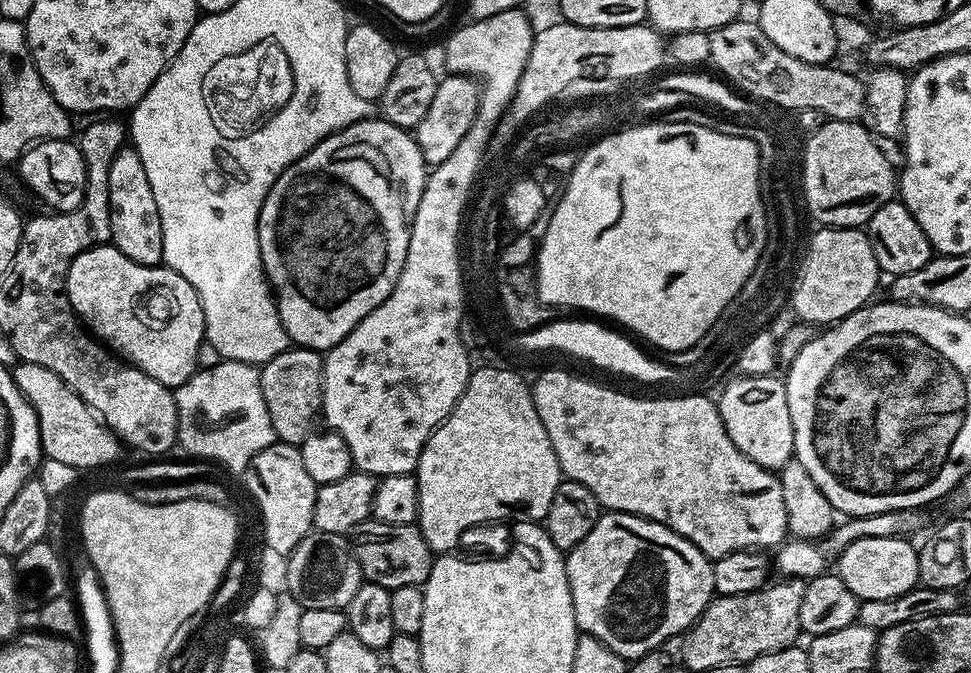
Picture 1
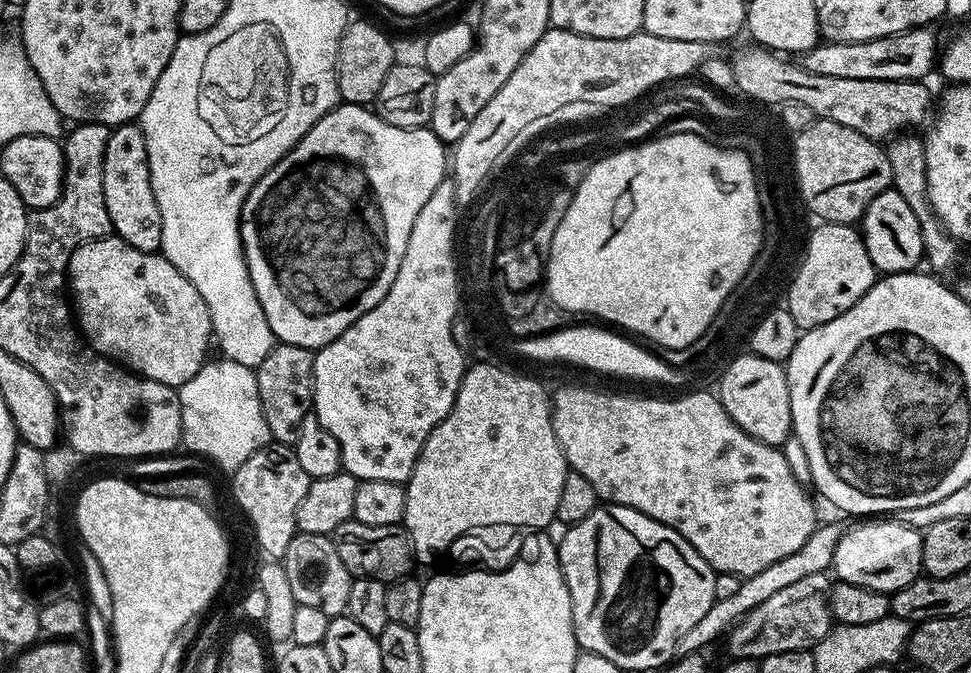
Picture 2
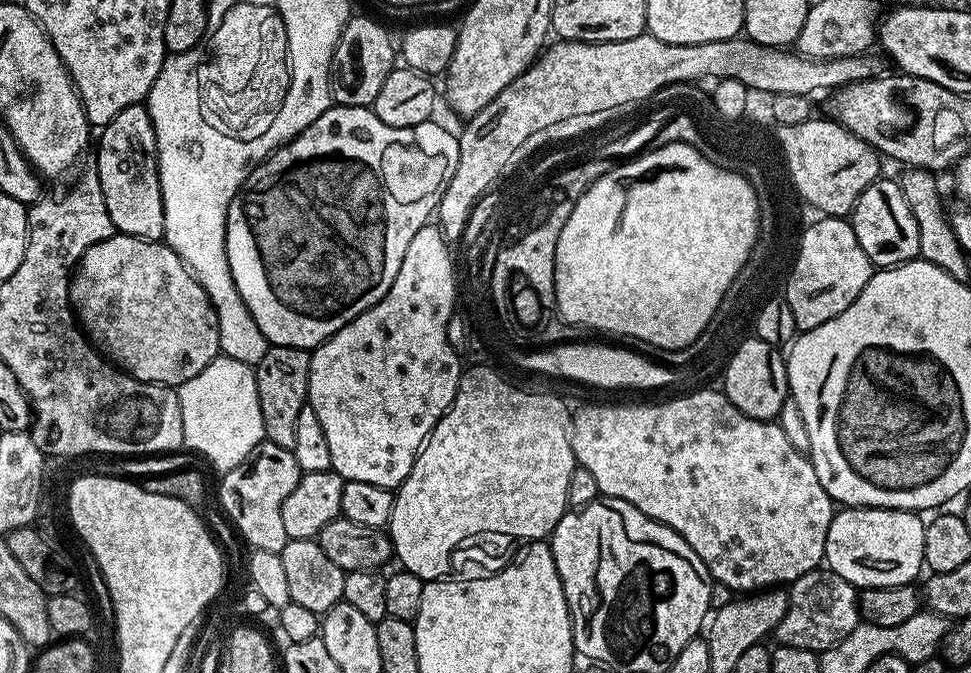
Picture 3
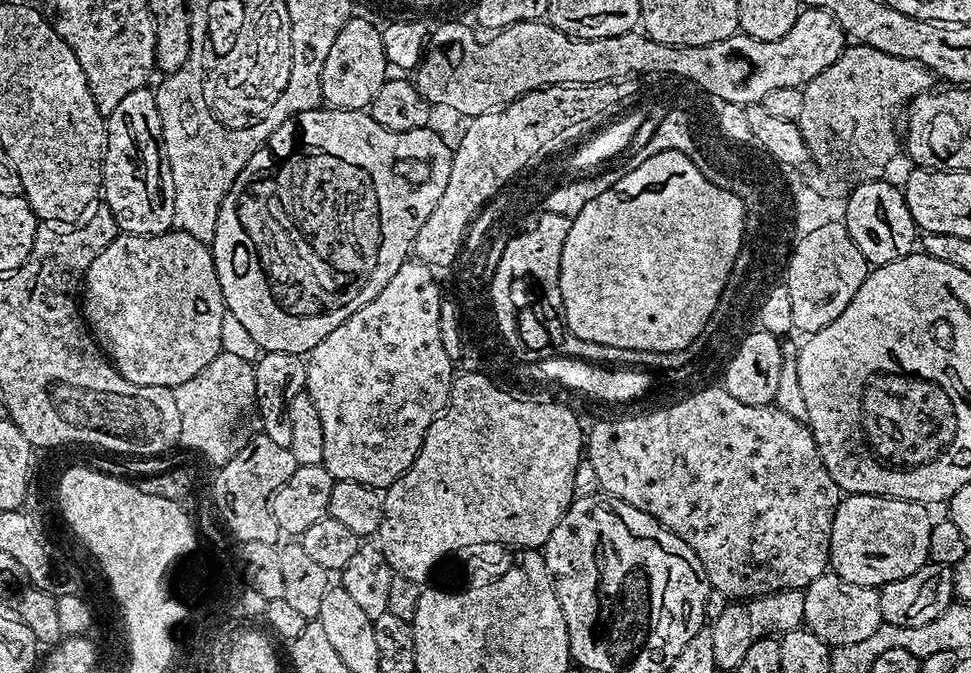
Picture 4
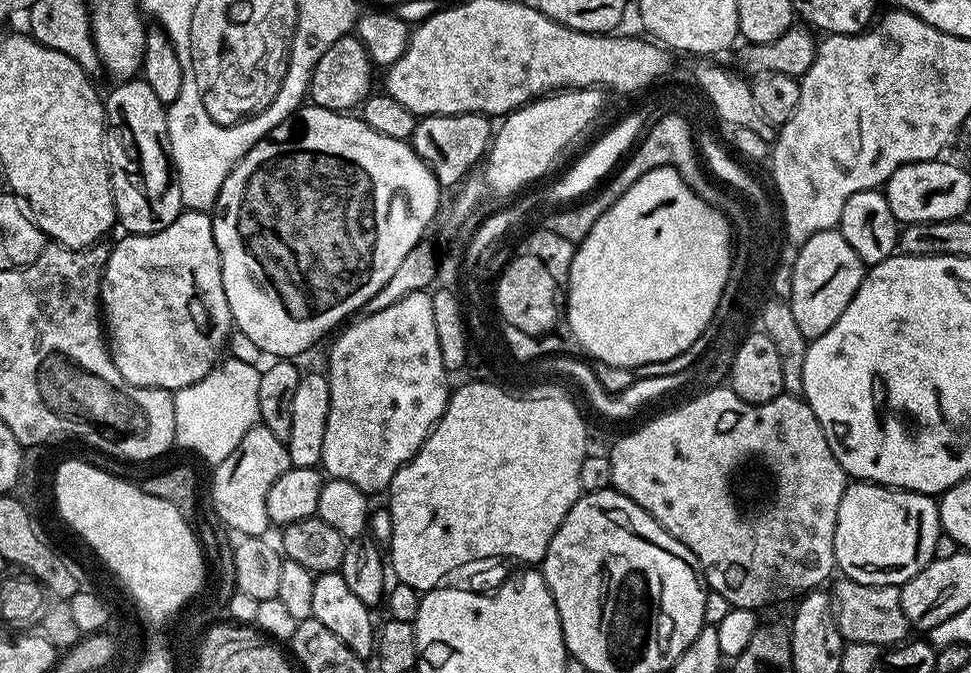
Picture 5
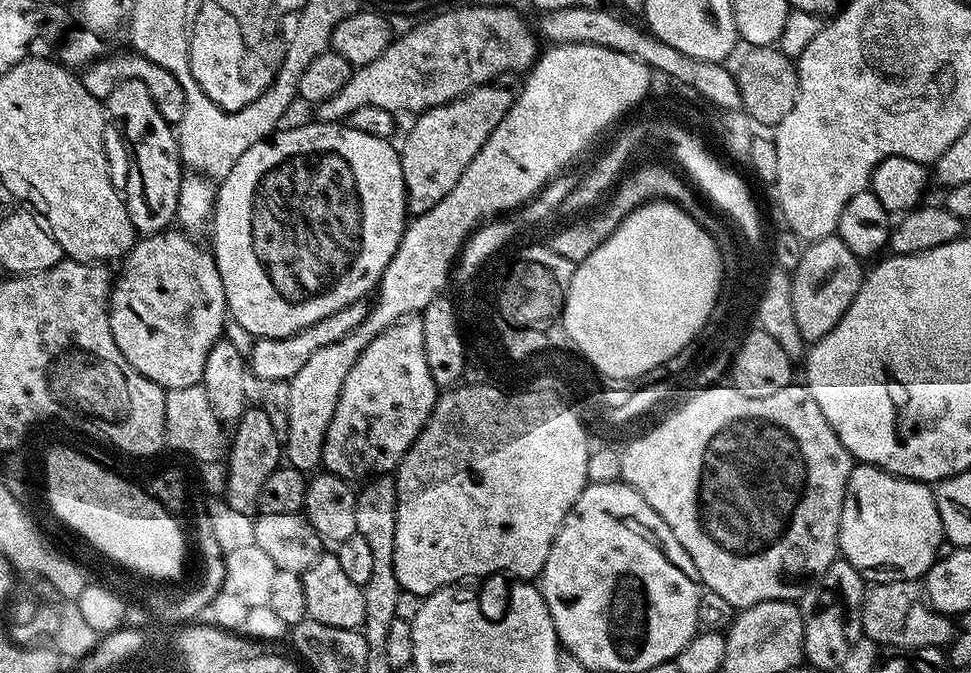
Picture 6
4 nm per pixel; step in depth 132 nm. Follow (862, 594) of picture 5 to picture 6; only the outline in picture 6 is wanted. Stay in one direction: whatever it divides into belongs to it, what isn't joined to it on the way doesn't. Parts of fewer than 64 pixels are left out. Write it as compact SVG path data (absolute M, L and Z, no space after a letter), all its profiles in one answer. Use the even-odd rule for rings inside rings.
M895 580L889 584L872 584L864 593L864 605L860 611L860 630L863 635L870 637L878 646L889 648L917 648L918 646L934 646L944 648L953 637L953 617L944 616L940 612L932 611L925 597L923 587L911 580Z

